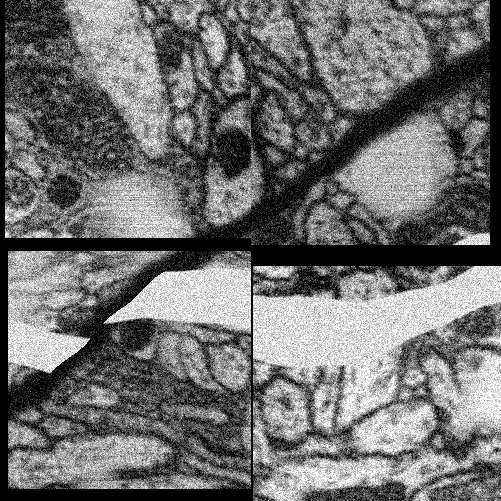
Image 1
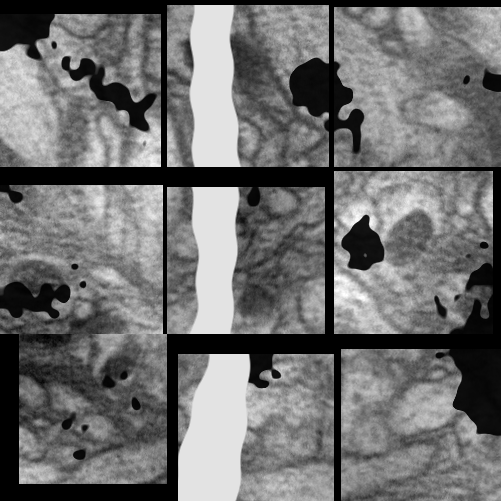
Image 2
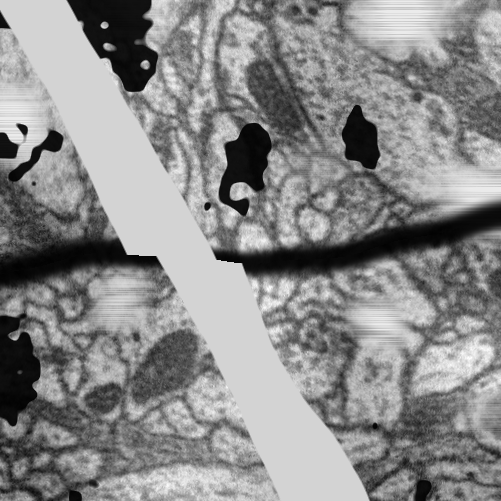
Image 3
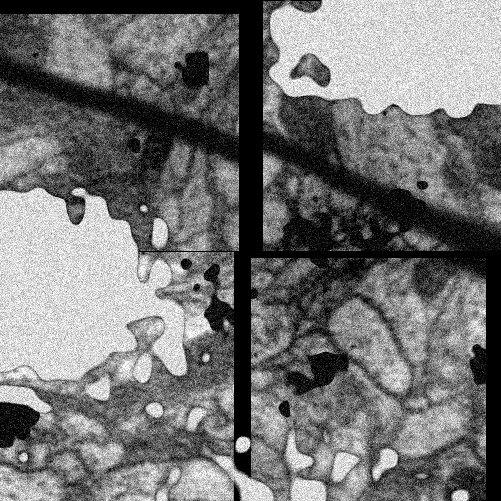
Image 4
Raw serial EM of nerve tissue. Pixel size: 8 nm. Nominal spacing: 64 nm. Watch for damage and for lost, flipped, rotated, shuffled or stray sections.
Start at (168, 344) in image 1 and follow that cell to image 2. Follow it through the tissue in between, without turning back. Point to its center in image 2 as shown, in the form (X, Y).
(158, 390)

